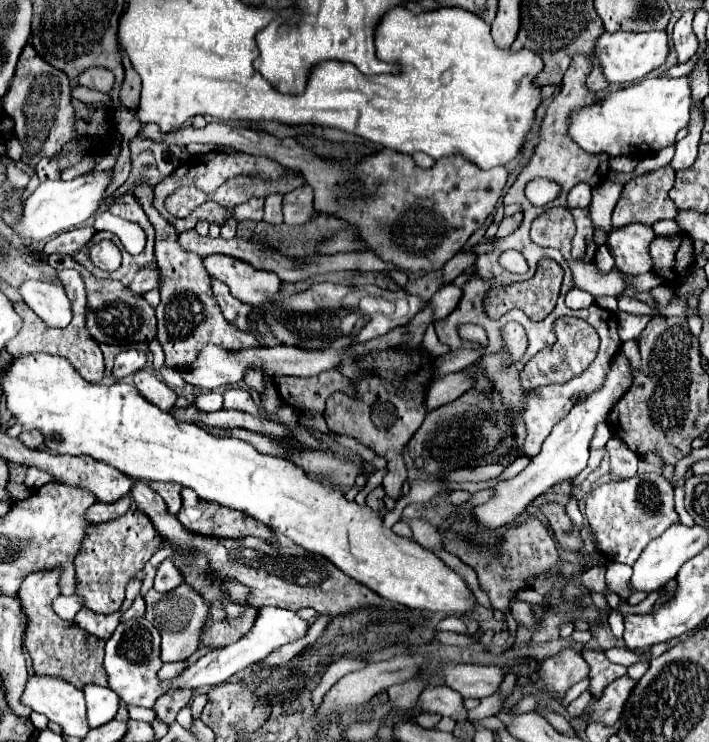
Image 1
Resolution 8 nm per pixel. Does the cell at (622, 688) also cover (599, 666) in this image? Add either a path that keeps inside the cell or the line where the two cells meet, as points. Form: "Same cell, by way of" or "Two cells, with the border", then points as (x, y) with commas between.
Two cells, with the border (597, 699), (603, 696), (608, 684), (627, 675)

